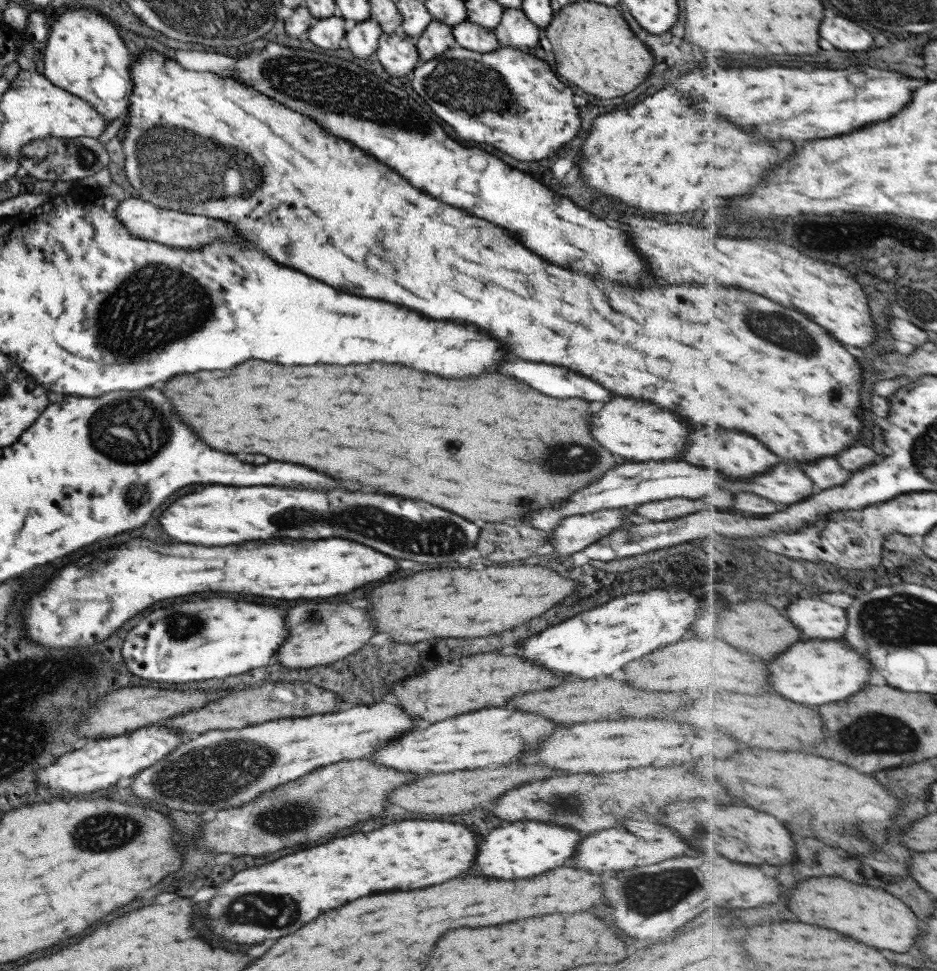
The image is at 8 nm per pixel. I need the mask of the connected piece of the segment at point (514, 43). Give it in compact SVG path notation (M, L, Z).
M505 8L493 34L497 38L497 44L501 48L517 48L528 51L528 48L538 46L537 34L539 28L533 26L520 8Z

